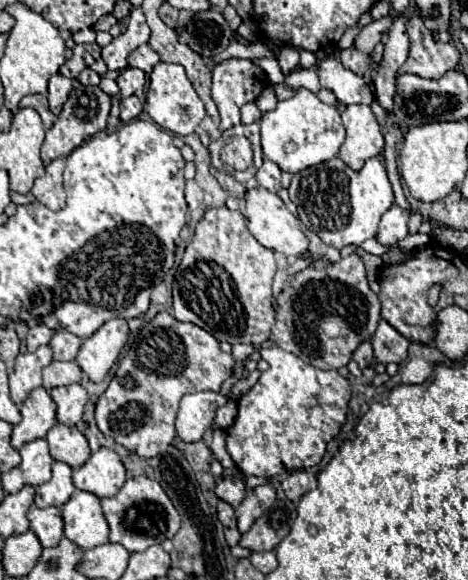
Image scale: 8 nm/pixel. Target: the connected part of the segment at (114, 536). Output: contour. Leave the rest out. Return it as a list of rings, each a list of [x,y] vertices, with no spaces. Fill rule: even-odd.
[[[143,475],[127,479],[115,497],[101,499],[101,507],[109,523],[109,541],[123,545],[129,553],[145,551],[153,543],[173,539],[173,535],[179,531],[181,521],[171,499],[165,495],[157,481]]]

